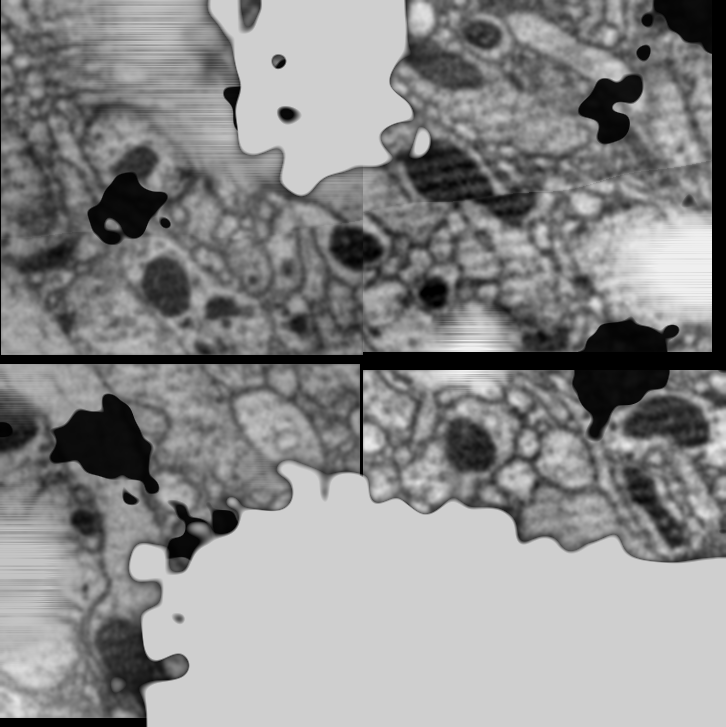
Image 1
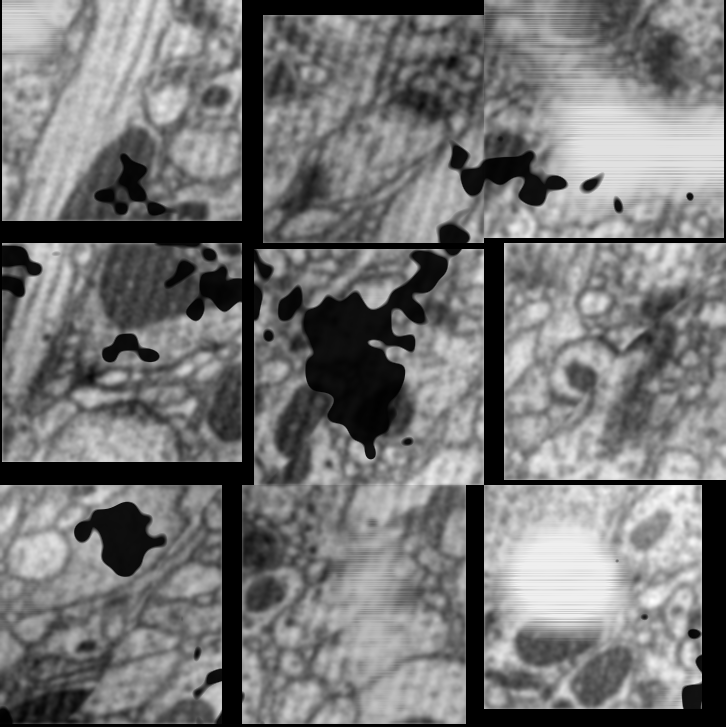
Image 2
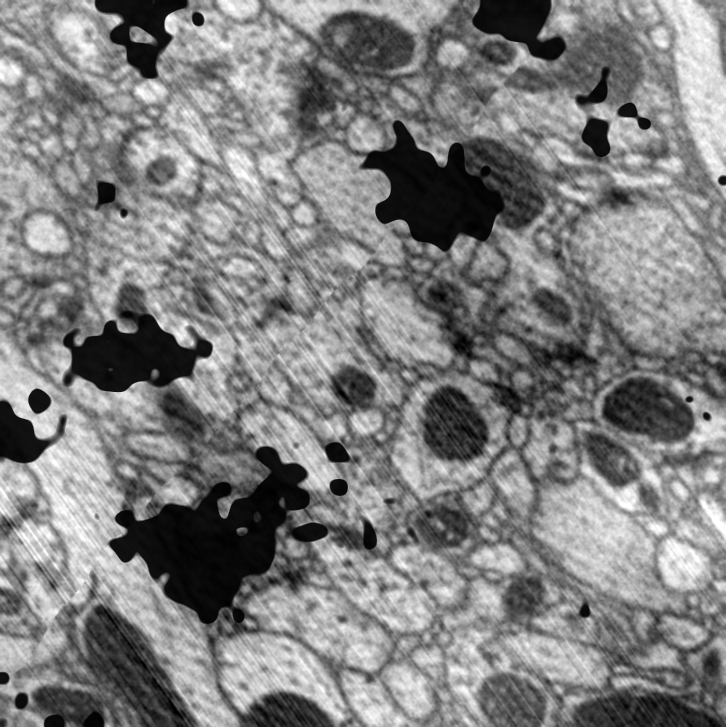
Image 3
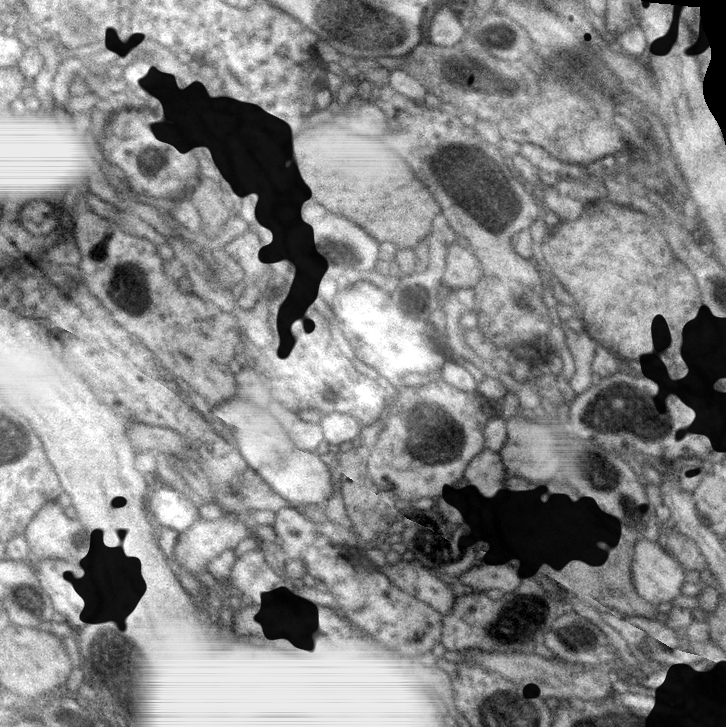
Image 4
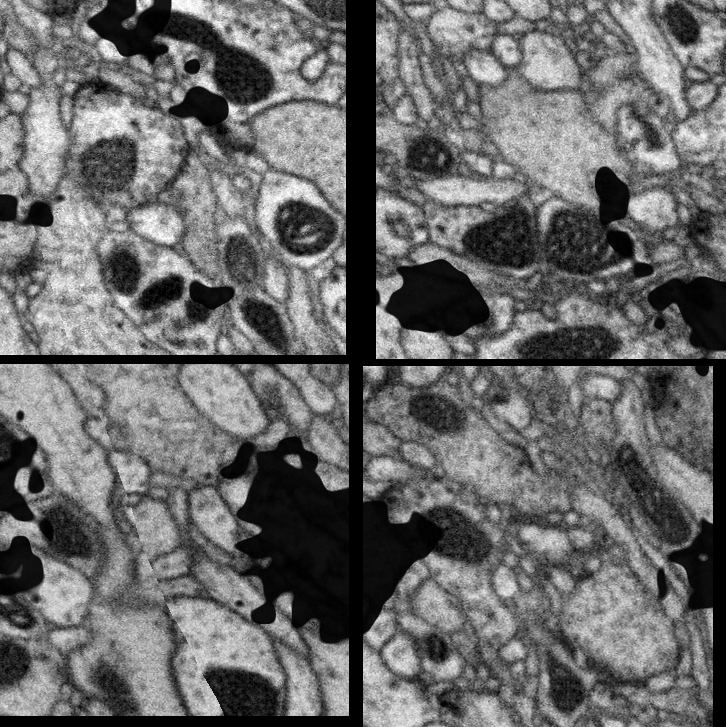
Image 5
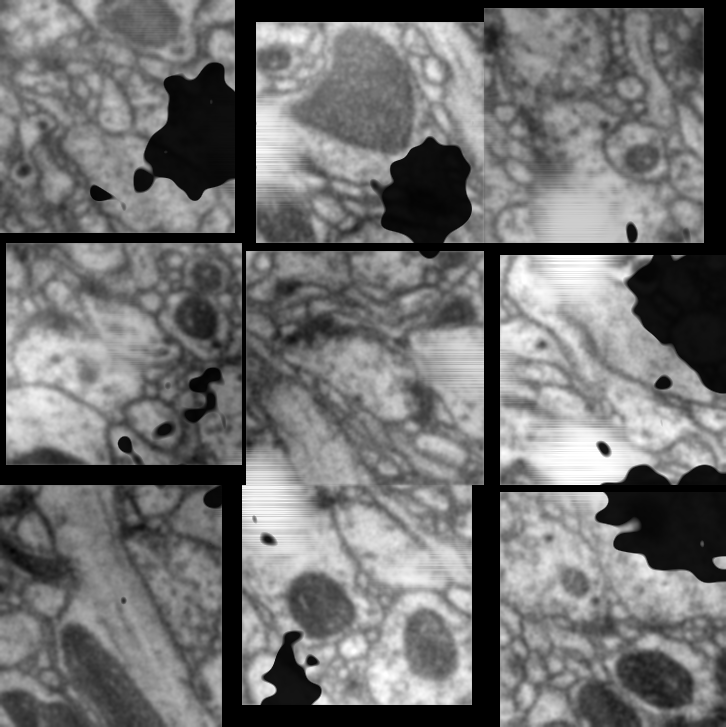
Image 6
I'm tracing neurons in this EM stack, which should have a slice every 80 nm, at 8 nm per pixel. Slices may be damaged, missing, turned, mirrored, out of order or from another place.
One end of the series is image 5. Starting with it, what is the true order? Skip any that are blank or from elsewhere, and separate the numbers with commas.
5, 1, 4, 3, 2, 6

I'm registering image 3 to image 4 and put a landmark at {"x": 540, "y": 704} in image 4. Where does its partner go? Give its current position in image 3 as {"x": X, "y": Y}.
{"x": 536, "y": 687}

